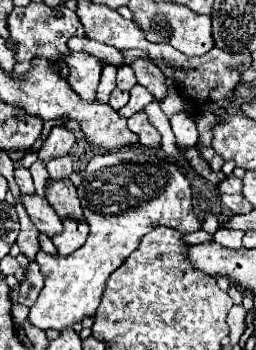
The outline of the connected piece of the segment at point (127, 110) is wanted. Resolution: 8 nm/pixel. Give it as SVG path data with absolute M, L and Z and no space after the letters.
M133 86L131 88L131 100L127 102L127 106L123 106L121 110L119 110L119 114L121 116L125 116L125 118L129 118L129 116L133 116L135 112L139 112L139 110L143 110L149 102L153 102L155 98L147 92L147 88L143 88L143 86Z

